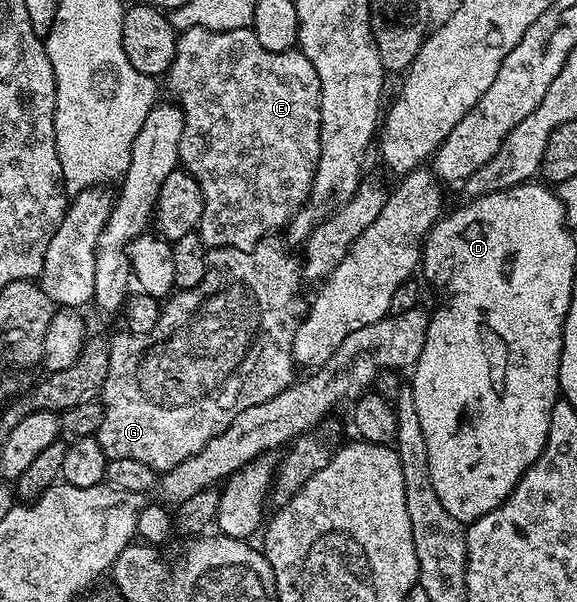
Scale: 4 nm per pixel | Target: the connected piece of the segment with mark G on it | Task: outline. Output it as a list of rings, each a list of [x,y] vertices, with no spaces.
[[[274,240],[263,241],[253,250],[233,250],[227,246],[211,249],[208,254],[204,280],[200,280],[200,284],[196,284],[196,288],[171,293],[165,299],[159,320],[150,332],[147,334],[122,332],[115,338],[109,339],[108,376],[100,391],[102,423],[96,435],[99,444],[104,448],[107,459],[131,457],[132,460],[148,465],[157,472],[171,470],[176,464],[188,460],[188,456],[200,452],[200,448],[204,448],[204,444],[208,444],[208,440],[220,436],[220,432],[224,432],[224,428],[228,428],[228,424],[232,424],[234,417],[240,412],[244,412],[244,408],[252,408],[252,404],[264,404],[264,400],[272,400],[272,396],[276,396],[294,385],[296,363],[292,355],[292,340],[294,339],[294,330],[304,314],[304,302],[302,306],[304,279],[299,259],[294,259],[289,254],[291,251],[281,241],[279,241],[280,243],[270,241]]]

